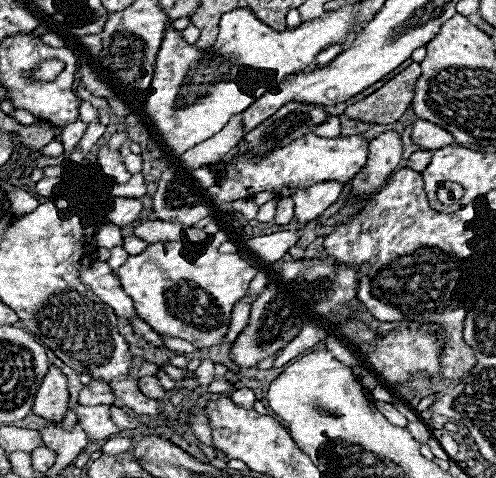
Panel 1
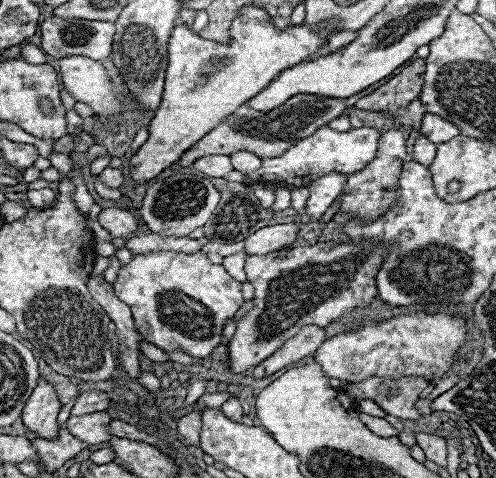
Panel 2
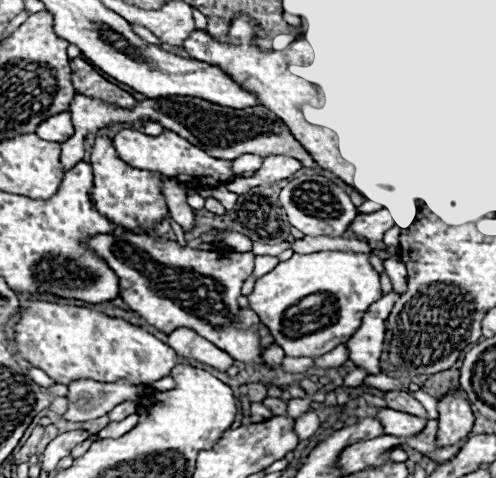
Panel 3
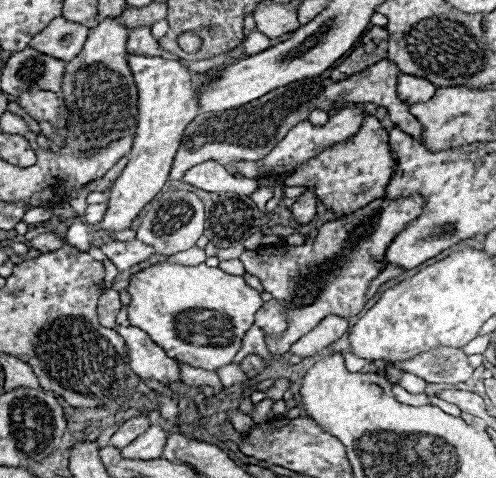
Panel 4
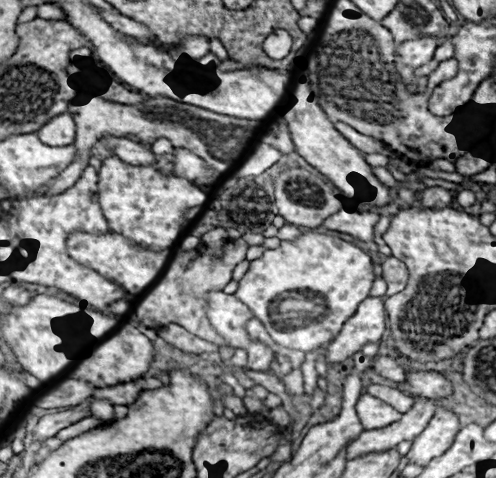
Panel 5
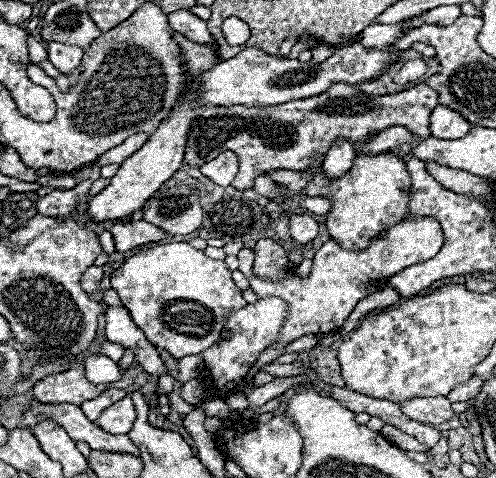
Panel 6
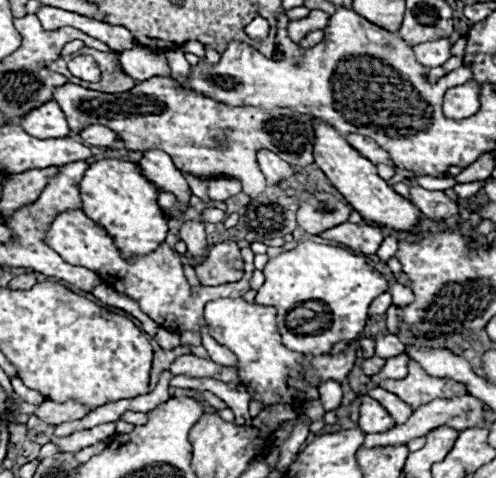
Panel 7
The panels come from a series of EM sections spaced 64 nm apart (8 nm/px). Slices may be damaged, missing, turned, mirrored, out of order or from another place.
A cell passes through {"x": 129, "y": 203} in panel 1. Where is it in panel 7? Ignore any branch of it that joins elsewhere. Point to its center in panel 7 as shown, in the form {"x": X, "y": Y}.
{"x": 363, "y": 239}

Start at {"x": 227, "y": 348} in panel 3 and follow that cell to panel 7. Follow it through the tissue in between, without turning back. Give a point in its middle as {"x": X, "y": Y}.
{"x": 156, "y": 283}

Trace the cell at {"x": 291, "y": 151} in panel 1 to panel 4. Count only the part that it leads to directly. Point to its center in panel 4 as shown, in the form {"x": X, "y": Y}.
{"x": 301, "y": 144}

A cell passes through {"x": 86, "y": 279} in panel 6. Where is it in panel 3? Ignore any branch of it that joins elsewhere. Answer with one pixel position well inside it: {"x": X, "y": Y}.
{"x": 395, "y": 271}

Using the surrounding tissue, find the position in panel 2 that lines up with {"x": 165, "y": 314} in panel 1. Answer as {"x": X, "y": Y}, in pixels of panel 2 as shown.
{"x": 158, "y": 321}

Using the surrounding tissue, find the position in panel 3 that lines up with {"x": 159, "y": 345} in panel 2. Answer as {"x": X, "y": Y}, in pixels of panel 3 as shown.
{"x": 336, "y": 345}

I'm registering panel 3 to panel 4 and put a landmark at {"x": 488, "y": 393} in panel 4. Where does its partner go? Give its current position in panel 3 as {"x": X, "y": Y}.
{"x": 44, "y": 439}

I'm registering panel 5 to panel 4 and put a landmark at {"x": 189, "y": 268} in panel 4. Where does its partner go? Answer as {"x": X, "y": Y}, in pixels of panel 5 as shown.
{"x": 298, "y": 245}

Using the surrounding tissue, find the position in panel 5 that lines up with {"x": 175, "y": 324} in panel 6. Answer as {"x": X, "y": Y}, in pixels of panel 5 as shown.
{"x": 310, "y": 316}

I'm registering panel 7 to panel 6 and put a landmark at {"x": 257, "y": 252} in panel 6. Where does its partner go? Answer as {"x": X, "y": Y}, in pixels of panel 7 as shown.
{"x": 238, "y": 252}

